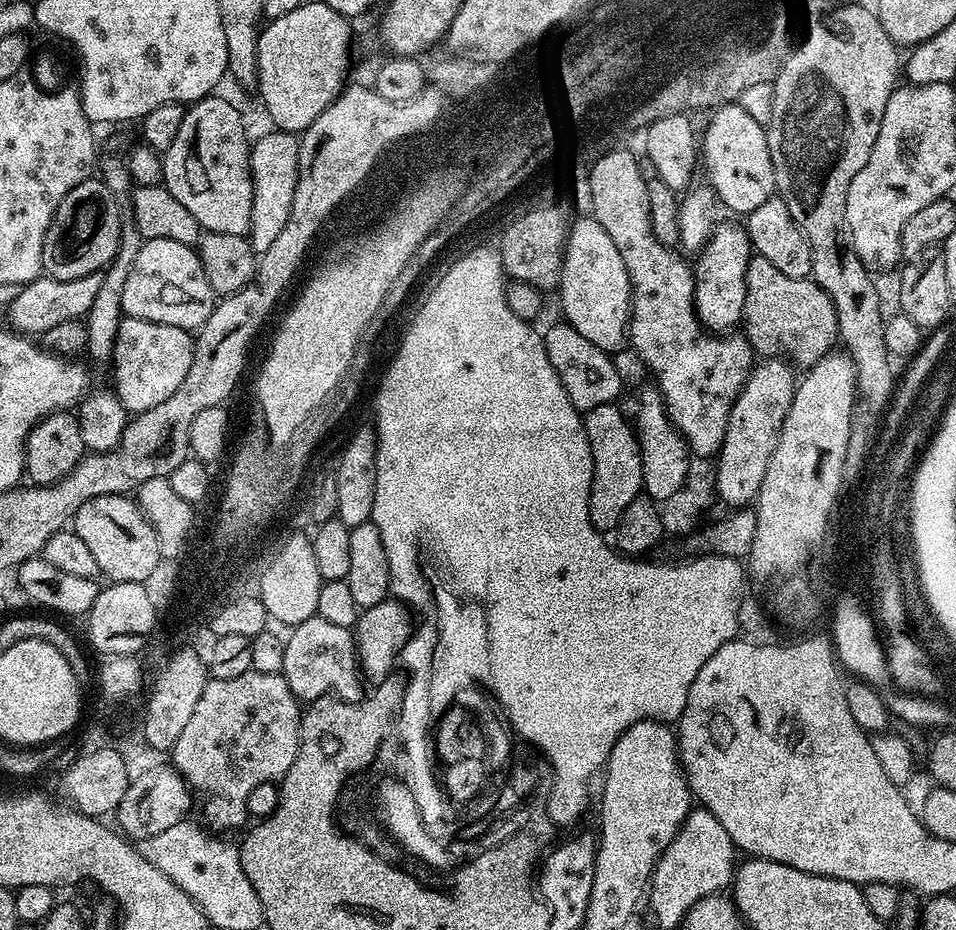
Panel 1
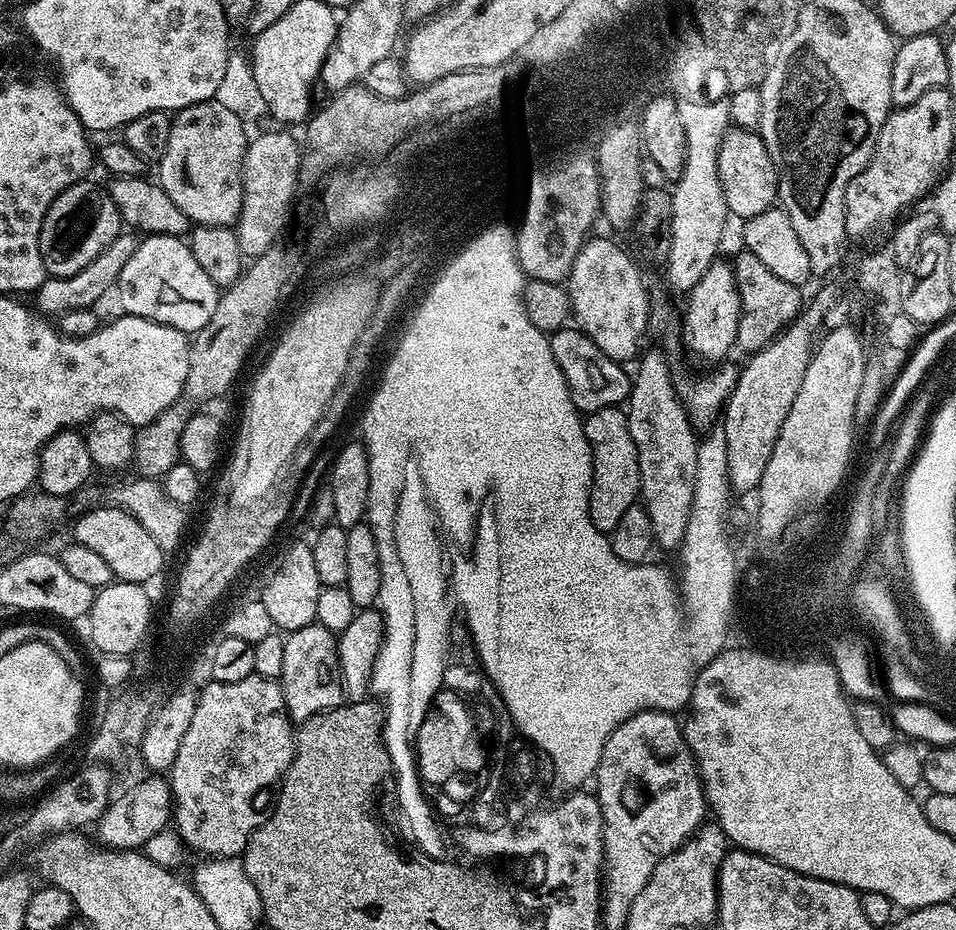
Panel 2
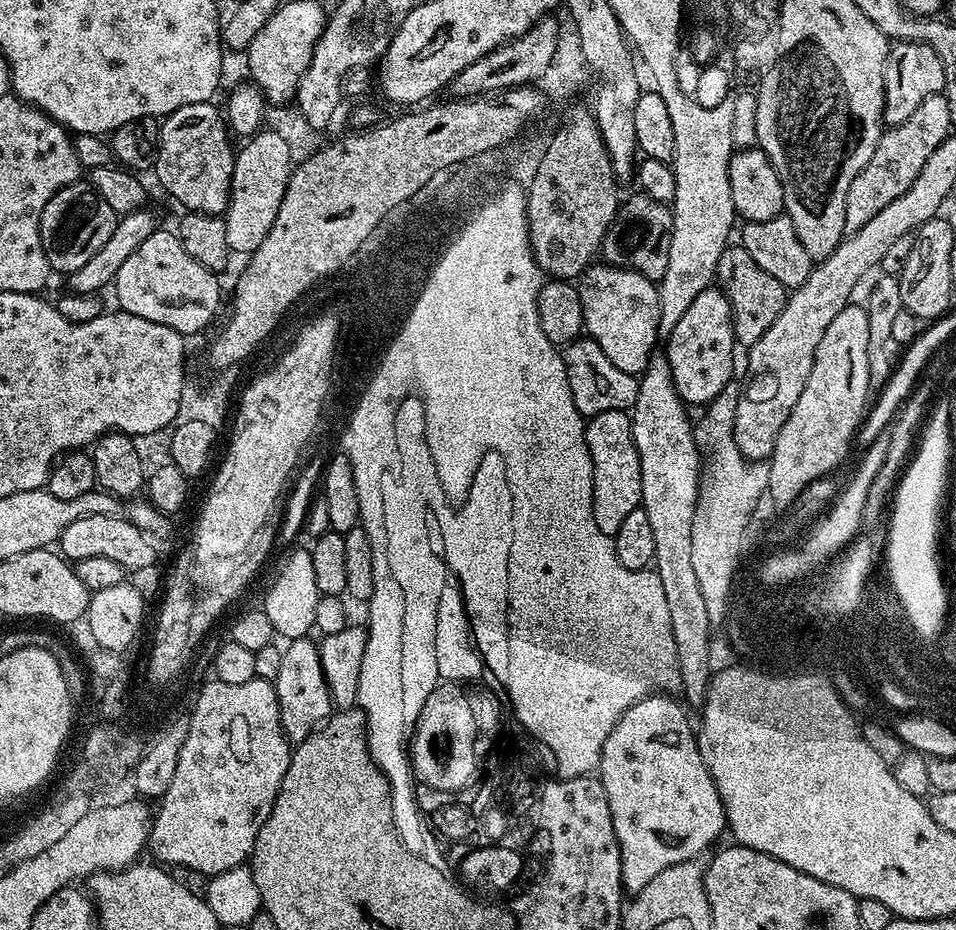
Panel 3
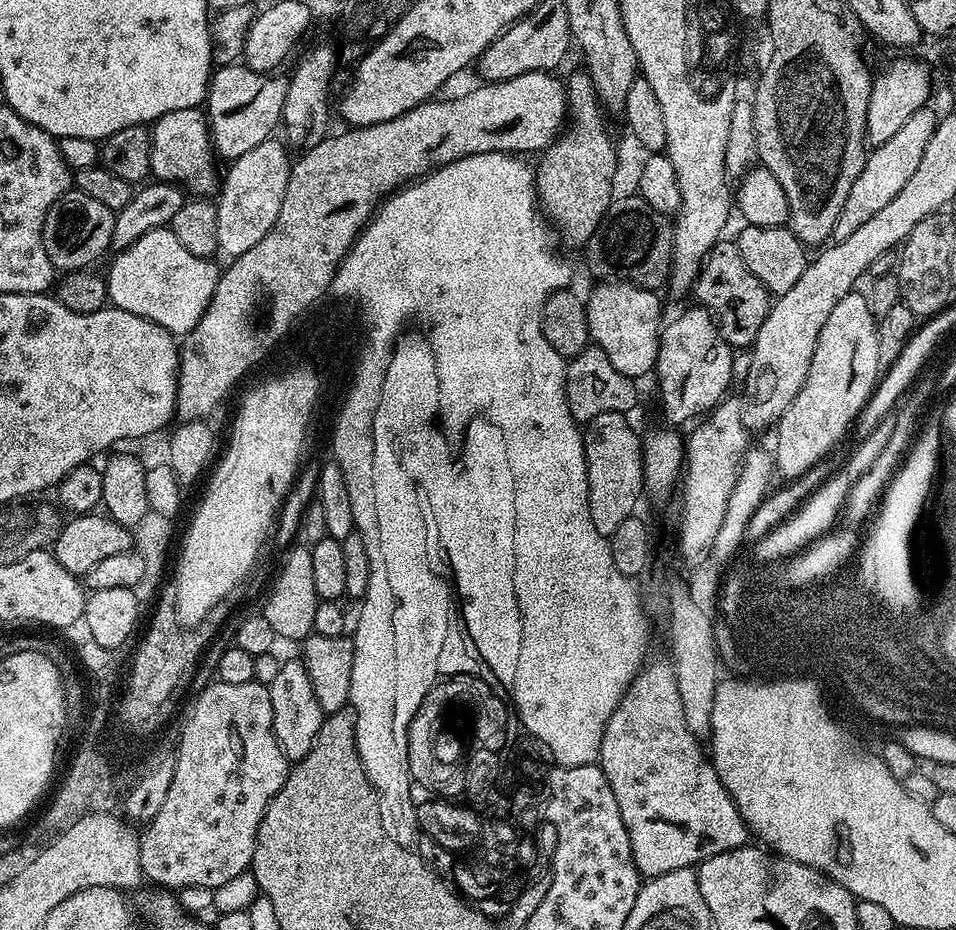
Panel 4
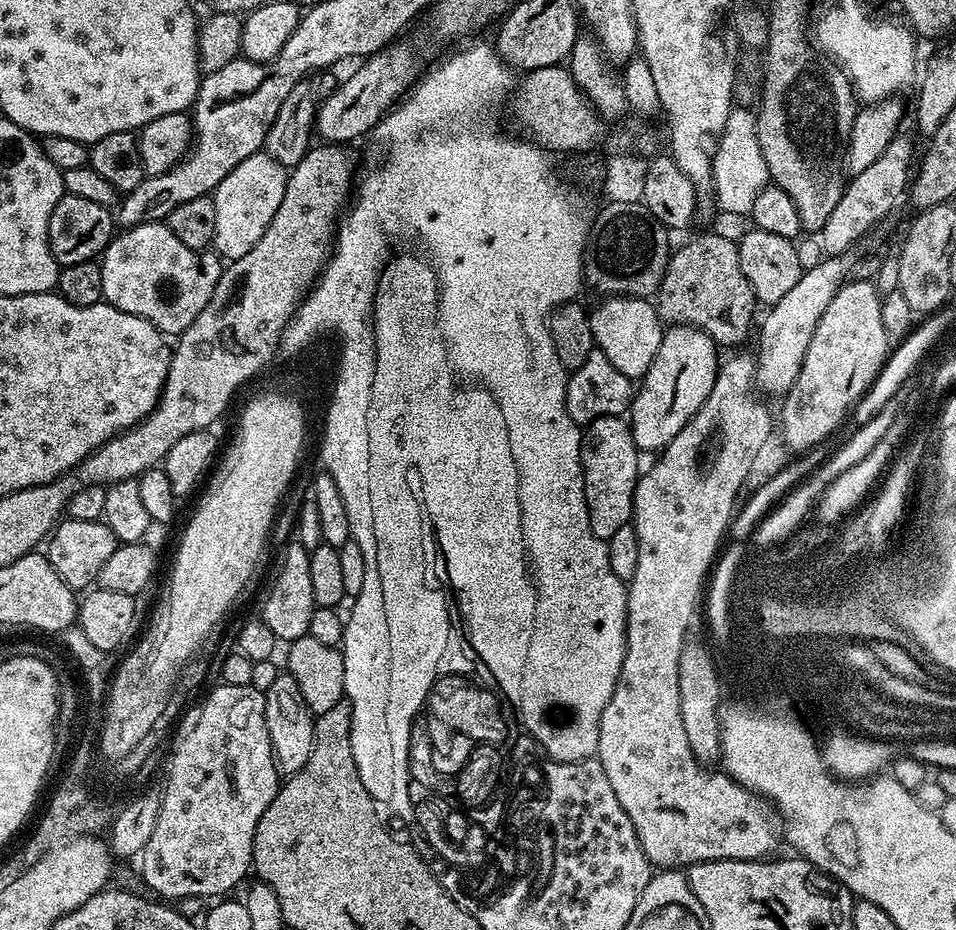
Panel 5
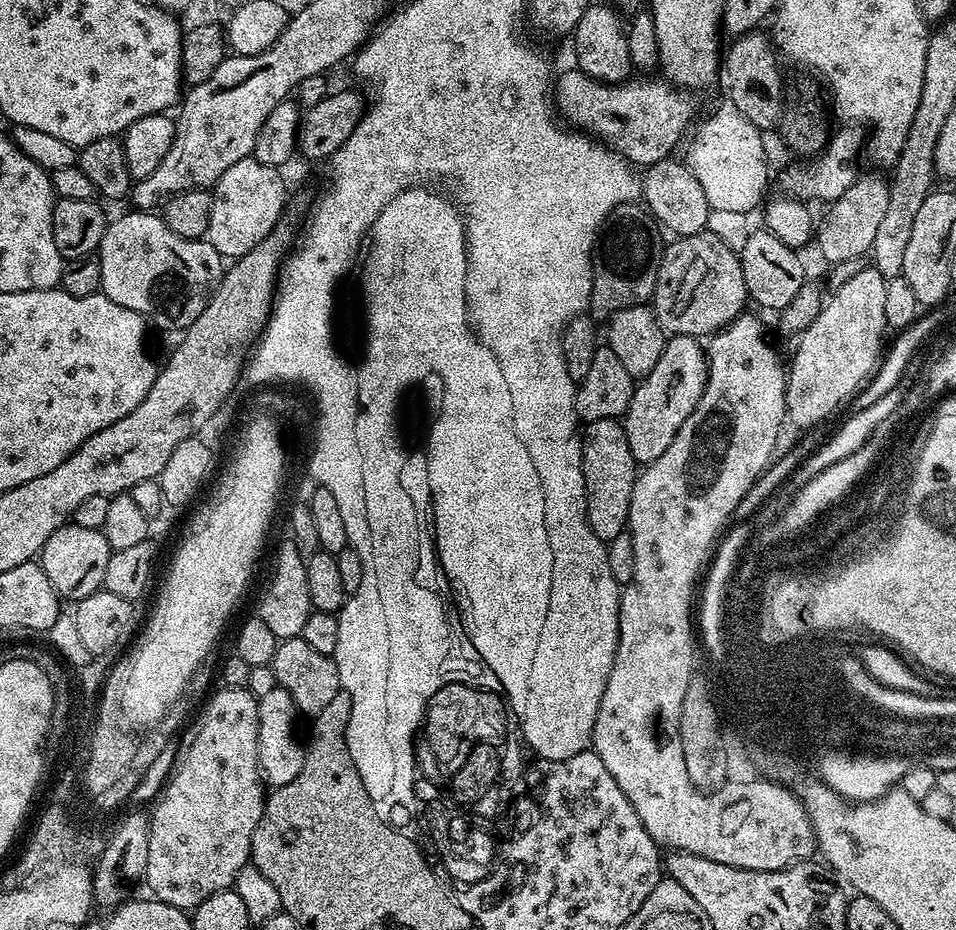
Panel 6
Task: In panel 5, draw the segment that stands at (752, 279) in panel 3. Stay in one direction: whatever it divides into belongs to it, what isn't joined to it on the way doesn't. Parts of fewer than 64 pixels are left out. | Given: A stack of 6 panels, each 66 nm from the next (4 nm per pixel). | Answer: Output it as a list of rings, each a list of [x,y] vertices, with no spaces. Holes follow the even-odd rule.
[[[704,232],[701,236],[686,241],[677,252],[675,249],[671,253],[668,269],[662,278],[658,299],[655,301],[661,321],[668,326],[689,324],[692,328],[700,328],[706,334],[710,334],[710,338],[718,346],[742,343],[747,338],[748,331],[751,328],[753,331],[758,301],[750,282],[746,282],[746,274],[742,274],[742,262],[738,258],[739,249],[739,243],[735,239],[719,236],[716,232]]]

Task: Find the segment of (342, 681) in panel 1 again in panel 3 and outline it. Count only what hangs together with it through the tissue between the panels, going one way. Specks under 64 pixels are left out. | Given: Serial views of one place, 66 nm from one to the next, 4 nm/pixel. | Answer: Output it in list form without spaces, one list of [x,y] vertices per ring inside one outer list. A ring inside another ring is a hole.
[[[308,638],[287,641],[282,651],[282,667],[278,670],[278,678],[274,682],[282,730],[292,746],[301,744],[312,733],[313,728],[323,724],[334,711],[328,683],[322,670],[319,647],[310,641]]]

